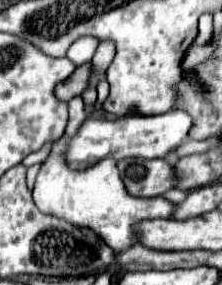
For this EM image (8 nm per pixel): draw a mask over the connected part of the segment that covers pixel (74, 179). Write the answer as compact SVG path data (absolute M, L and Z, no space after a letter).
M80 96L72 98L68 102L68 108L70 108L70 122L68 122L62 138L56 140L56 144L52 144L48 158L42 162L42 168L38 172L34 192L32 192L34 202L40 208L40 212L44 212L44 214L52 214L52 216L64 218L72 224L82 224L86 228L96 230L96 234L102 236L102 240L106 240L106 244L112 250L116 250L116 254L122 254L124 250L128 250L140 242L140 236L136 234L138 222L154 220L154 218L170 220L170 218L174 218L176 206L162 196L144 198L144 200L128 196L114 160L102 160L100 164L94 164L90 168L72 170L66 164L64 152L66 152L70 138L84 124L86 112L84 112L84 104L82 104Z

